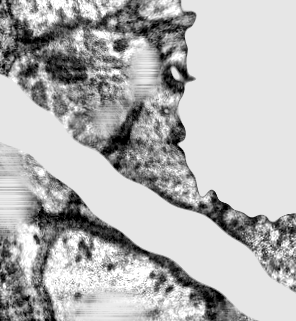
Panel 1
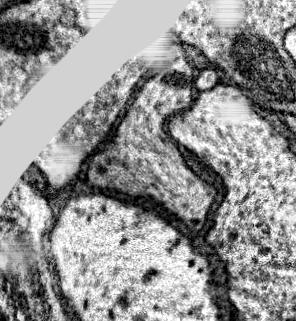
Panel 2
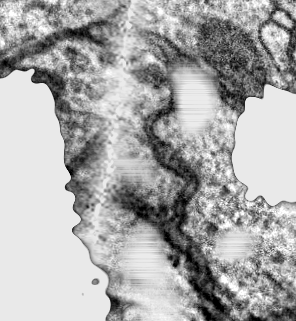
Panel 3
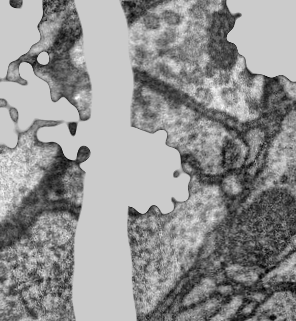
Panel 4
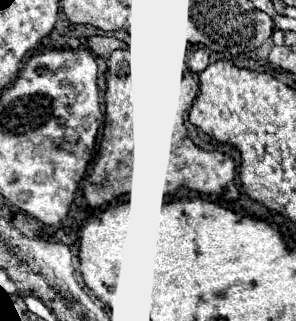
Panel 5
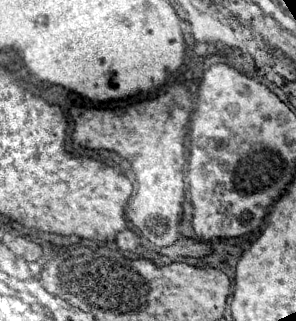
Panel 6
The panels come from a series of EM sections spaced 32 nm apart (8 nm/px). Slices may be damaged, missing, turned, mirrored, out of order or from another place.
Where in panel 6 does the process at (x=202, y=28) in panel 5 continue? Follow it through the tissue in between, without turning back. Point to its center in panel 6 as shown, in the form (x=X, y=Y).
(x=132, y=300)

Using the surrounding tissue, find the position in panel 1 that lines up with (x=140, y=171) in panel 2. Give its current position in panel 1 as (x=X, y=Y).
(x=148, y=167)

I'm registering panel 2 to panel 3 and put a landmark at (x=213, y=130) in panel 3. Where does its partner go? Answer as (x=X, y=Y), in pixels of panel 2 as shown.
(x=238, y=137)

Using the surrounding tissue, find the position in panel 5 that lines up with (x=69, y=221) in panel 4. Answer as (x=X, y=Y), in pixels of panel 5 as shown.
(x=249, y=169)

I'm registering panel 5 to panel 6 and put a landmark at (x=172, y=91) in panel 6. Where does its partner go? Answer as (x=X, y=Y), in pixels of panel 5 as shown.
(x=98, y=200)

